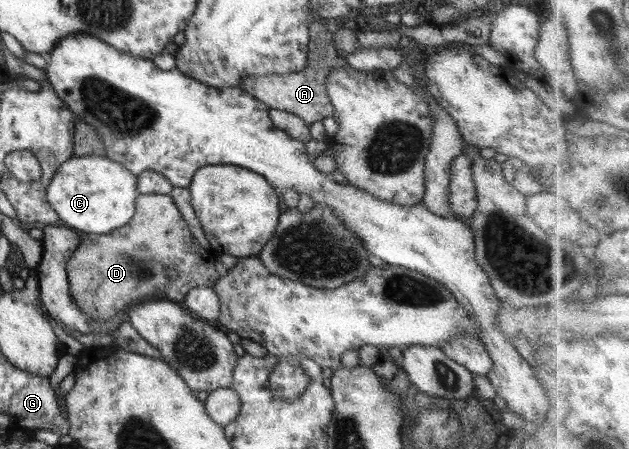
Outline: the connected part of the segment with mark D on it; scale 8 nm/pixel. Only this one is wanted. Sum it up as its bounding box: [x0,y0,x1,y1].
[65,194,220,321]

